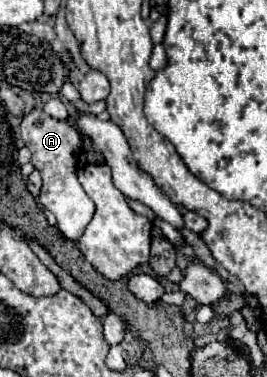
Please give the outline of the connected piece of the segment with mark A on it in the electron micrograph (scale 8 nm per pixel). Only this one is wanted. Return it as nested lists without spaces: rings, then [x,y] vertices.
[[[41,109],[31,111],[21,121],[21,139],[31,149],[33,157],[31,163],[43,175],[43,189],[39,203],[49,209],[57,217],[57,229],[71,241],[79,241],[85,233],[85,227],[93,219],[95,203],[85,195],[83,187],[77,181],[77,167],[75,155],[81,151],[81,135],[73,129],[67,121],[55,121],[53,117],[45,115]]]

